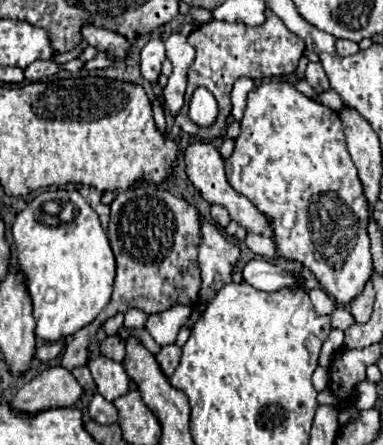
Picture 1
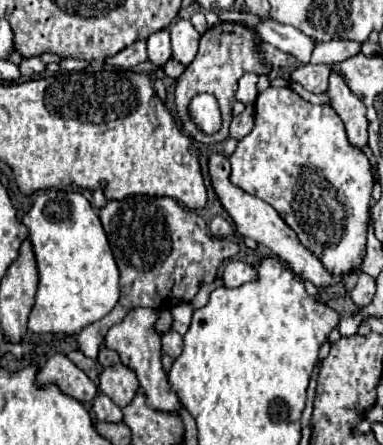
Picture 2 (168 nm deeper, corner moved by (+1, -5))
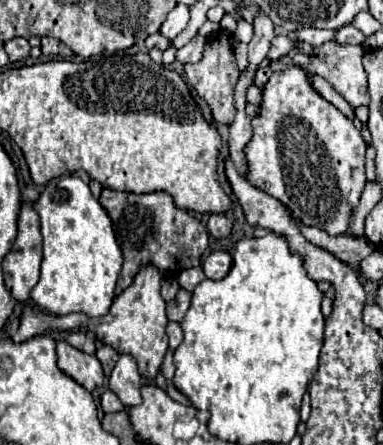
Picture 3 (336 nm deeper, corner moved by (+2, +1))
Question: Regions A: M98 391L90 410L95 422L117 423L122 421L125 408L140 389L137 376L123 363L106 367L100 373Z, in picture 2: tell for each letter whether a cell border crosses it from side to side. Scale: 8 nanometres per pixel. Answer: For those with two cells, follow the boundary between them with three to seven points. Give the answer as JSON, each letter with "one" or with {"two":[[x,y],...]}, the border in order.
{"A":{"two":[[99,392],[110,397],[121,408]]}}

